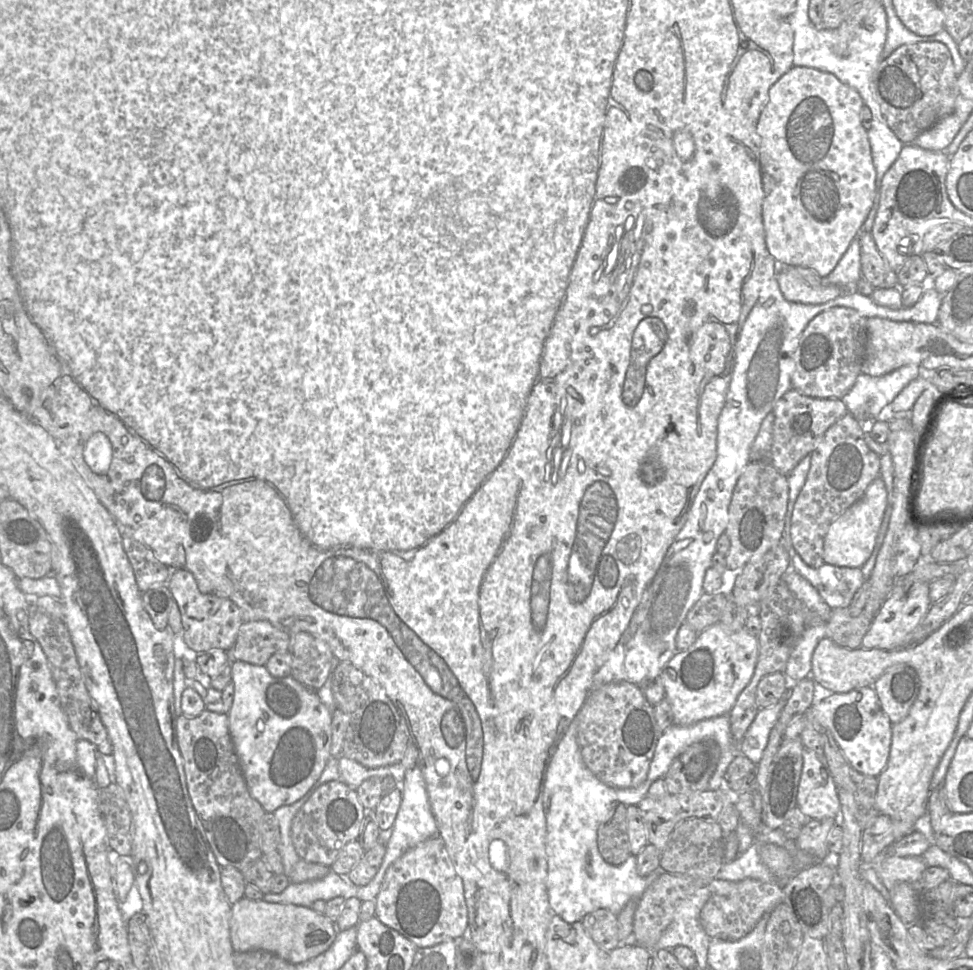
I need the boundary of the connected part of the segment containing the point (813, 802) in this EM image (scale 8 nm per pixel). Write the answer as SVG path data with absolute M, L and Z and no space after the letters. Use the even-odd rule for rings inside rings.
M809 750L803 751L803 767L797 793L797 806L811 819L838 818L840 802L836 784L825 762L821 762L817 755Z

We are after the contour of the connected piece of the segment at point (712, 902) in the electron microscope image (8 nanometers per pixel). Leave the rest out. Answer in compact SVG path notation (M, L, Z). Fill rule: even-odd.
M745 879L737 883L737 889L730 895L712 895L700 912L700 922L711 938L739 940L750 933L761 918L768 915L777 905L783 903L783 885Z

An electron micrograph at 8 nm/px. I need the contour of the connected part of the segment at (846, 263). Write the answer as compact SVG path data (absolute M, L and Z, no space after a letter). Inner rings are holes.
M855 239L833 271L826 278L823 278L823 282L837 285L848 291L856 291L855 284L861 276L860 243L858 239Z

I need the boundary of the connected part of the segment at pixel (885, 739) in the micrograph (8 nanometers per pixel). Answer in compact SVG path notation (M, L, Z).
M872 686L834 693L823 700L816 700L810 709L795 716L787 726L783 742L799 737L812 717L830 731L849 764L859 773L878 777L886 768L892 740L892 723L882 710L876 691Z

